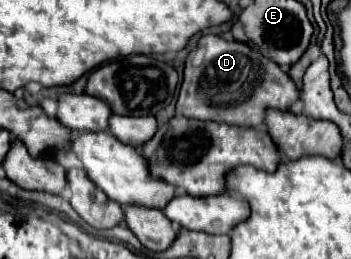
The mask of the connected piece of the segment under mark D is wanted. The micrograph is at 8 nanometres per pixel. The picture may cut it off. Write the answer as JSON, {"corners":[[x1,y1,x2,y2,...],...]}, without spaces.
{"corners":[[204,35,186,57,184,81,178,93,176,113,202,121,212,119,216,123,228,125,262,127,266,107,288,109,288,105,296,99,296,85,276,63,252,51,244,43]]}

